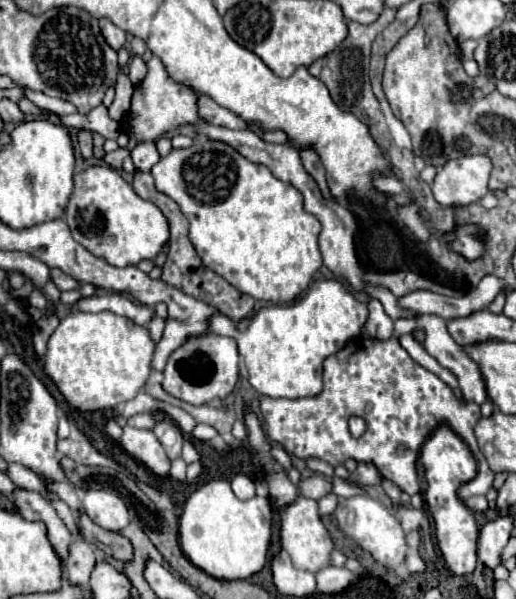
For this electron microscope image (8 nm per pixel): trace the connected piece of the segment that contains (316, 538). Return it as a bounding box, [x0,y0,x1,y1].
[281,494,333,572]

